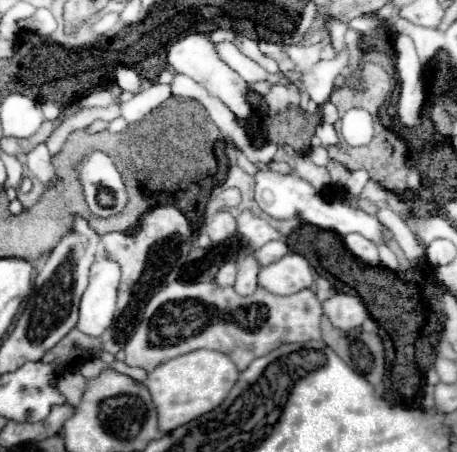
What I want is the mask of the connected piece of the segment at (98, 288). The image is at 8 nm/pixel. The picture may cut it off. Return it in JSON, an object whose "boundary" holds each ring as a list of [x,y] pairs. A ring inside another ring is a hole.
{"boundary":[[[108,257],[94,261],[90,283],[80,301],[78,329],[86,335],[102,335],[114,321],[116,295],[120,283],[120,265]]]}

